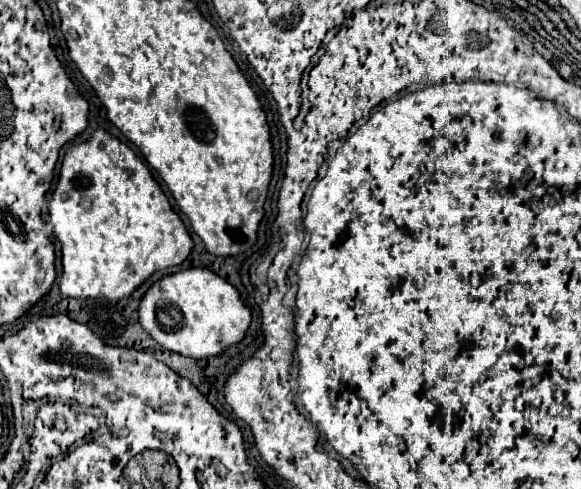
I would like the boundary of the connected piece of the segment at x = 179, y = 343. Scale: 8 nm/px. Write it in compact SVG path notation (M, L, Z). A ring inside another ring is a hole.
M188 267L180 273L162 275L146 289L138 307L138 321L162 347L204 359L222 353L244 337L250 325L250 311L226 279L208 267Z

